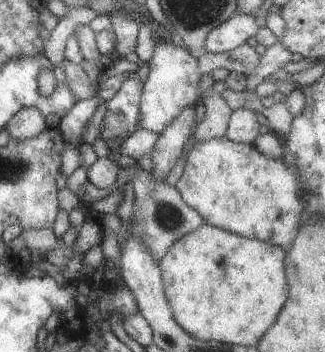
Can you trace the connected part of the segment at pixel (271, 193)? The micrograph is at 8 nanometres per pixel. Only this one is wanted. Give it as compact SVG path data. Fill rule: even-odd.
M215 137L193 145L174 187L184 204L198 212L205 224L285 249L294 240L297 229L304 221L302 212L305 200L298 192L298 172L294 172L290 166L284 166L280 159L264 158L252 144L236 144L224 137Z

